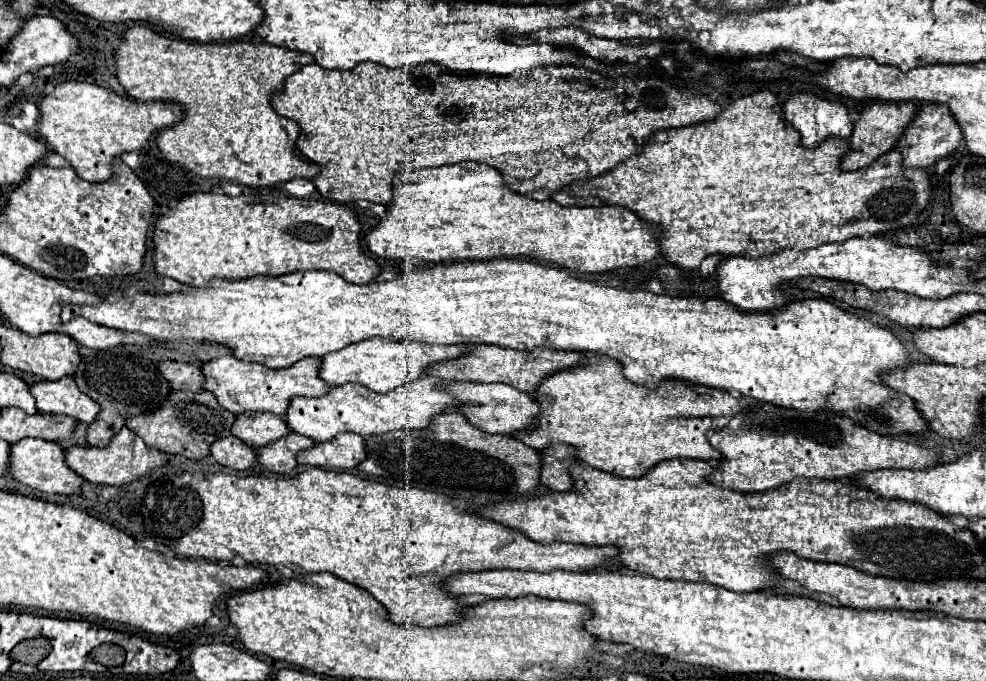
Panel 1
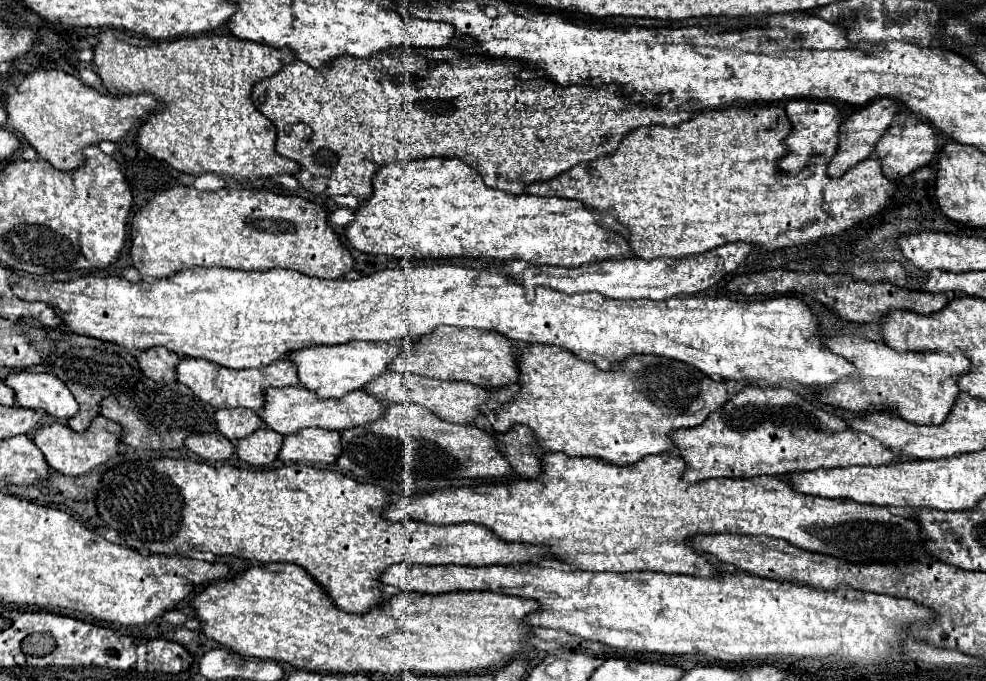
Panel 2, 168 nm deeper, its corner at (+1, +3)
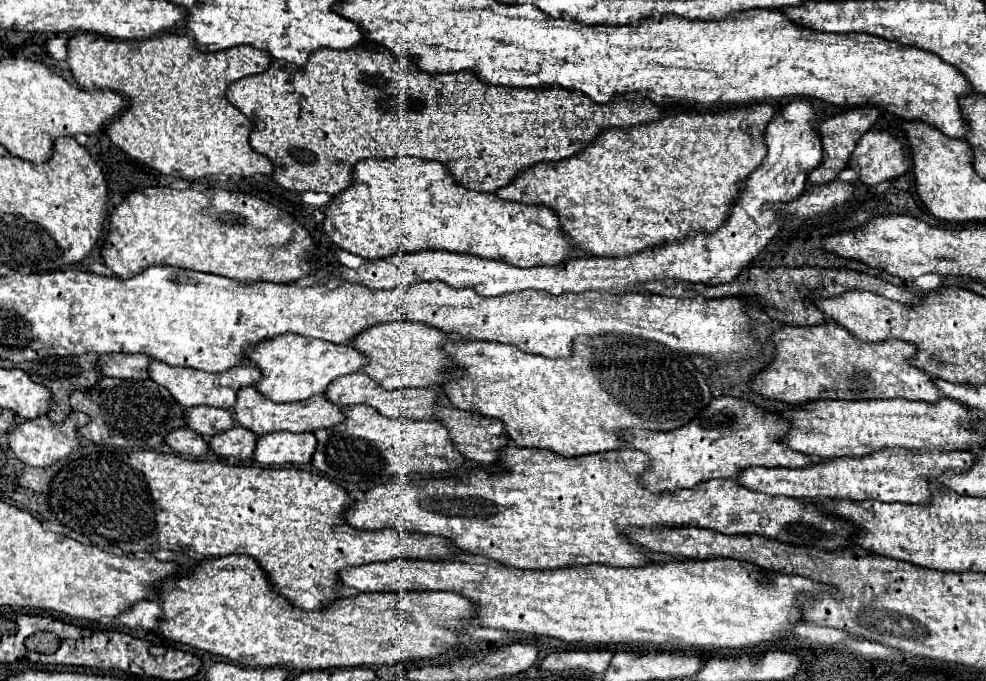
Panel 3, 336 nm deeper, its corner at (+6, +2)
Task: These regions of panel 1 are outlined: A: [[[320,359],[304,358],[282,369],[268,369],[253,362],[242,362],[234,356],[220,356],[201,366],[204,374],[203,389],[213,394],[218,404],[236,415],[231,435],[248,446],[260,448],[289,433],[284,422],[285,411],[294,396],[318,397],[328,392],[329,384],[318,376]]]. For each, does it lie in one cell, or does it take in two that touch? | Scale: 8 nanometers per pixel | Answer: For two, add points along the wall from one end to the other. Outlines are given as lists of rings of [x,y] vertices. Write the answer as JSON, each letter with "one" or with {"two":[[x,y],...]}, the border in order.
{"A":{"two":[[236,415],[249,410],[267,411],[280,415],[283,418]]}}

